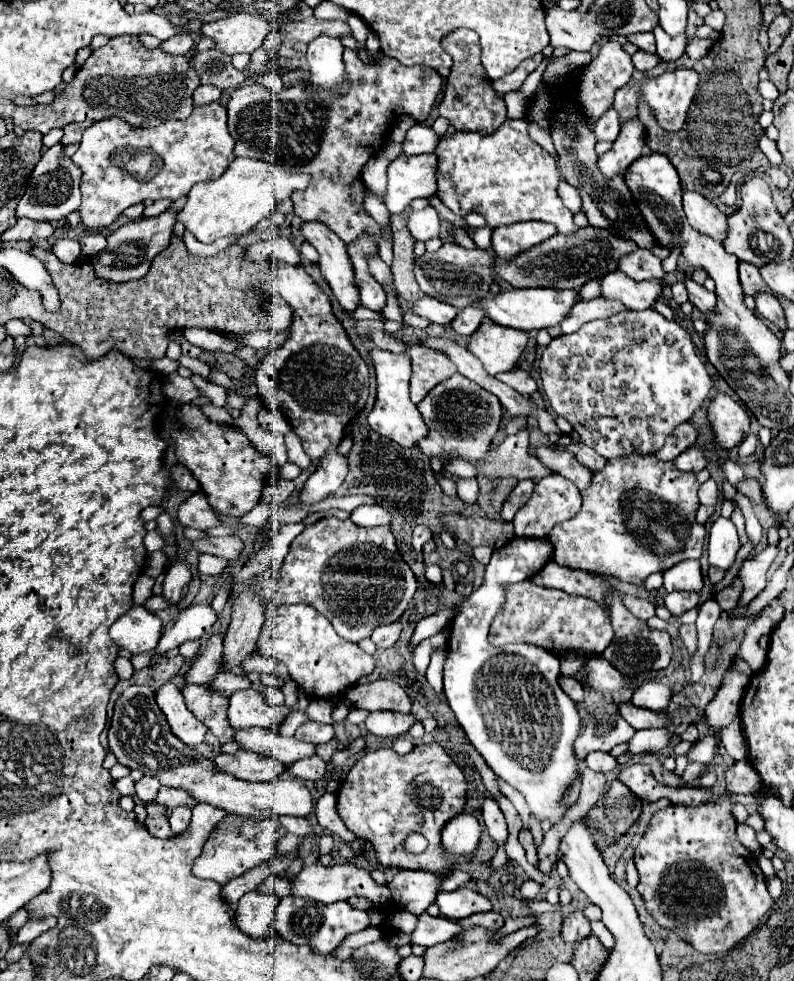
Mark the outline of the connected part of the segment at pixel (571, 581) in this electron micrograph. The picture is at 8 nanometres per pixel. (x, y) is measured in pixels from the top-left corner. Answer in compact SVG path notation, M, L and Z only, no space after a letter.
M549 560L541 568L541 572L537 572L531 580L539 586L559 588L559 590L565 590L569 594L589 596L589 598L597 600L599 604L603 604L603 594L607 592L607 588L611 588L603 578L599 578L591 572L563 568L559 564L555 564L555 560Z

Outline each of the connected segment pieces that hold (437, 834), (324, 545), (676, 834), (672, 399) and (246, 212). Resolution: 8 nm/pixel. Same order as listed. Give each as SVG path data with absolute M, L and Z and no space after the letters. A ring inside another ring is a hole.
M419 744L409 754L397 754L393 748L367 752L349 770L337 792L337 812L345 826L359 838L367 840L381 866L401 870L429 870L439 878L447 876L459 856L443 852L441 828L447 820L465 808L467 782L461 768L439 744ZM419 832L429 840L423 854L403 850L407 834Z
M321 518L315 524L307 526L289 548L285 562L279 570L267 572L263 578L263 592L267 596L267 608L277 608L283 604L309 604L317 612L321 612L333 624L335 632L341 634L349 642L359 642L369 638L377 626L397 622L417 592L417 578L411 568L403 562L397 552L395 538L389 526L361 528L351 520L337 518Z
M717 798L717 802L707 802L707 804L701 804L701 806L667 806L667 808L661 808L653 814L639 846L635 848L635 864L637 864L637 870L639 870L639 884L637 884L637 890L641 894L641 898L645 900L645 906L649 910L649 914L657 920L657 924L665 930L671 930L675 932L679 938L687 940L695 950L703 952L703 954L721 954L721 952L727 952L729 948L733 948L737 942L741 942L757 924L759 920L765 916L765 912L771 910L773 906L773 900L767 892L767 886L765 886L765 876L757 864L757 858L755 858L755 864L753 864L753 856L747 848L741 846L741 842L737 840L735 836L735 828L737 828L737 822L733 820L731 816L731 798Z
M653 308L625 310L603 320L593 320L571 336L553 338L539 366L551 408L567 418L581 440L605 458L627 456L631 452L657 452L673 428L687 422L711 390L711 378L695 354L691 336L677 322L665 320Z
M235 158L233 164L227 168L227 172L215 180L215 182L199 182L191 188L191 192L187 194L187 204L183 206L183 210L177 212L177 222L185 224L185 228L201 242L211 244L217 238L225 238L225 236L239 236L249 232L257 222L265 220L271 210L275 208L275 204L279 204L281 200L289 198L295 190L303 190L309 186L309 176L307 174L287 174L285 170L261 162L261 160L253 160L253 158Z

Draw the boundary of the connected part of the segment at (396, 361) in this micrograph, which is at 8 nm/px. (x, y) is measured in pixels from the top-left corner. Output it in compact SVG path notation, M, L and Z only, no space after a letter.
M379 348L371 350L371 362L375 366L375 374L377 374L377 400L373 410L369 412L369 426L395 440L397 444L411 448L417 444L419 438L423 438L427 434L427 426L423 424L423 418L417 410L417 406L411 402L409 398L409 376L411 376L411 360L407 356L401 354L391 354Z

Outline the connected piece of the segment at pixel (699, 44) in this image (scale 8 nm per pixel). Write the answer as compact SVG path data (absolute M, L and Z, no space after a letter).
M693 38L693 42L687 46L687 54L697 60L697 58L703 58L711 48L711 40L699 40L699 38Z

